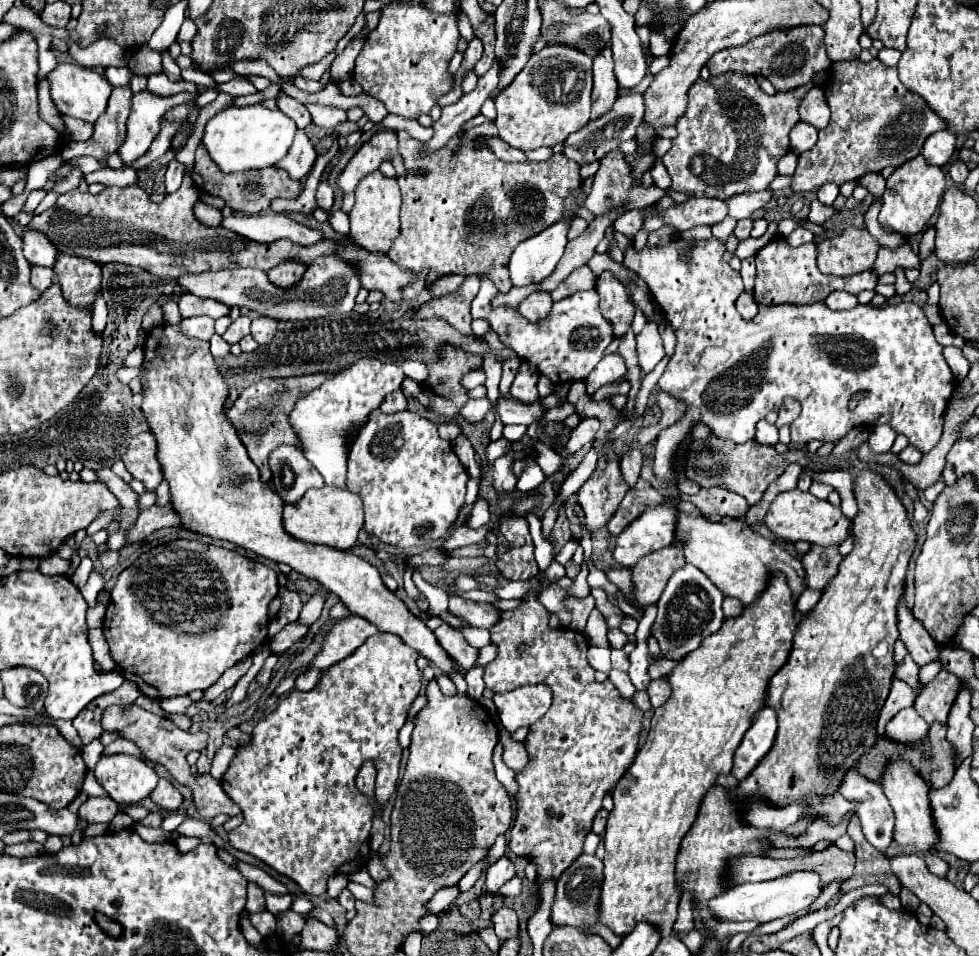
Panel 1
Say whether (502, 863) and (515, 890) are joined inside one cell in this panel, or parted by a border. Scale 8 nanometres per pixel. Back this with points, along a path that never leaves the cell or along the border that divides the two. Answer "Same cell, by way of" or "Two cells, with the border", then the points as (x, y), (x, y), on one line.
Two cells, with the border (499, 891), (511, 878), (516, 876)

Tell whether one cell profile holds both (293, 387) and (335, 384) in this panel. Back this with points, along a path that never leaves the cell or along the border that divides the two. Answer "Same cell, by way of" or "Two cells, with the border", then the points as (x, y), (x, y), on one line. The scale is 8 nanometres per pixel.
Two cells, with the border (297, 446), (296, 434), (288, 421), (289, 414), (297, 398), (305, 392), (318, 388), (328, 378), (328, 373)

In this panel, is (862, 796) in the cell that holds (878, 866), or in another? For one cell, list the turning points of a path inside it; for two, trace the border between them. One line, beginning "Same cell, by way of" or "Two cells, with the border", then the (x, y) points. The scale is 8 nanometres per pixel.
Two cells, with the border (856, 819), (860, 821), (860, 825), (863, 834), (865, 835), (865, 838), (877, 850), (879, 850), (879, 852), (883, 853)

